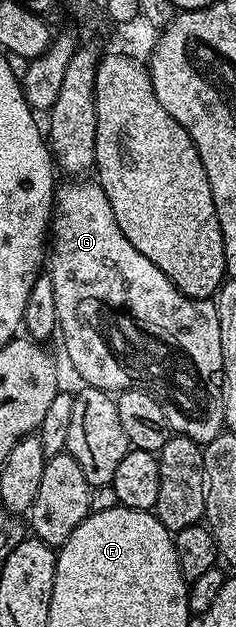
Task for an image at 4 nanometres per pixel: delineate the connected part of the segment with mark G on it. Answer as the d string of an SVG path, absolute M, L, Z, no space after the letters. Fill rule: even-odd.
M66 180L54 192L54 208L48 231L48 273L52 280L52 289L56 292L56 316L58 330L68 332L74 326L72 304L74 298L102 298L108 302L126 304L126 312L138 318L146 329L145 337L155 343L163 342L182 354L154 354L149 362L152 389L150 395L164 408L164 416L168 420L171 431L175 435L191 438L194 442L205 444L220 432L220 347L218 344L218 307L208 298L189 298L184 296L148 260L132 248L128 236L120 232L120 224L116 224L116 212L112 212L112 204L108 204L108 196L104 196L102 187L97 181Z

